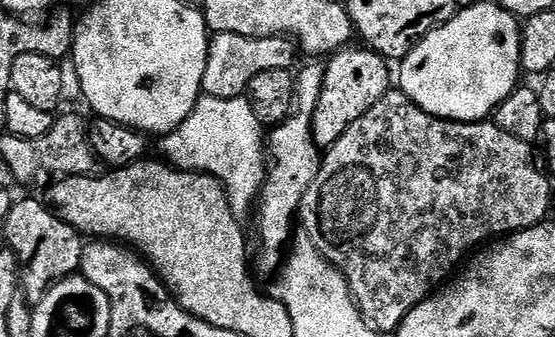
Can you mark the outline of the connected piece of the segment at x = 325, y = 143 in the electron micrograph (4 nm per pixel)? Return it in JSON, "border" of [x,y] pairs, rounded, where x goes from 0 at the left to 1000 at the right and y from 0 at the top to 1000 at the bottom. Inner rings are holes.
{"border":[[[638,142],[613,145],[586,184],[587,223],[577,306],[569,306],[569,329],[559,356],[566,418],[582,448],[596,442],[605,412],[613,412],[613,401],[620,401],[620,389],[627,389],[627,377],[641,365],[641,353],[677,318],[677,306],[685,306],[685,294],[692,294],[692,282],[706,264],[705,184],[670,142]]]}

